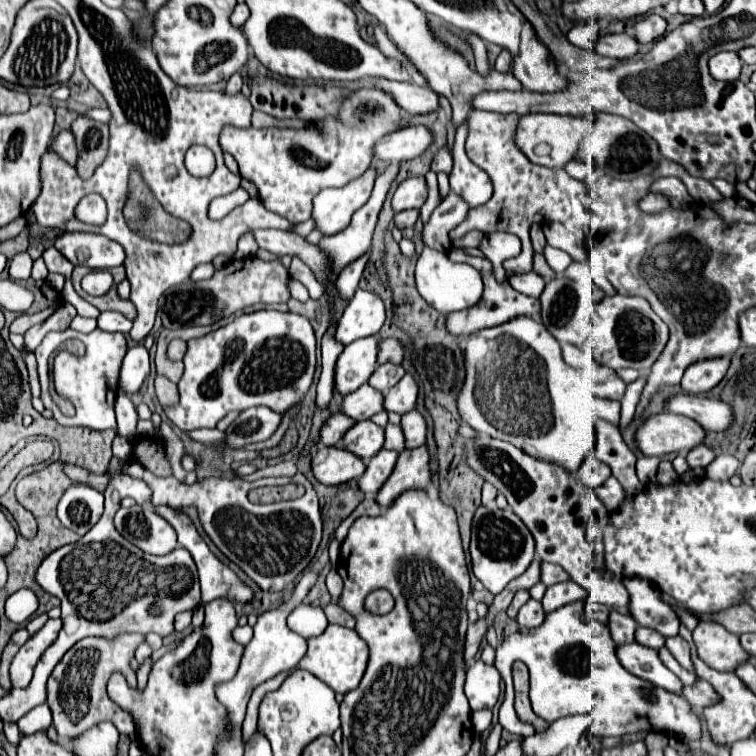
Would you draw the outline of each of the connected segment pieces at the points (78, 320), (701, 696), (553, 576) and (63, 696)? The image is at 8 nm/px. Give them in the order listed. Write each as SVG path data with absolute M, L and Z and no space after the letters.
M74 317L74 323L70 323L70 329L74 331L82 331L82 333L90 333L96 329L96 319L88 319L88 317Z
M698 679L692 687L684 687L684 697L696 709L704 709L704 707L720 701L720 695L714 691L714 687L702 679Z
M542 561L540 563L540 581L544 585L554 585L554 583L560 583L560 581L568 581L568 573L560 567L560 565L554 565L554 563L546 563Z
M128 633L118 635L112 641L86 637L76 647L66 651L64 659L54 667L50 679L48 679L48 707L54 717L54 727L58 731L58 737L62 741L68 741L80 733L84 733L88 727L94 727L100 721L110 721L118 727L120 733L132 735L134 731L134 719L128 711L124 711L120 705L116 705L106 691L106 683L112 673L122 673L132 689L136 689L136 673L130 667L130 661L134 659L136 647L142 643L142 635Z

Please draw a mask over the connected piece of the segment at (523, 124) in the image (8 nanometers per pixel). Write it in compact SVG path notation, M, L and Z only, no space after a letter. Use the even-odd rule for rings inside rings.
M528 113L520 115L518 127L514 133L514 143L516 147L536 165L552 167L552 169L562 169L568 159L572 159L580 147L580 141L588 133L590 125L594 123L596 113L588 115L556 115L556 113Z

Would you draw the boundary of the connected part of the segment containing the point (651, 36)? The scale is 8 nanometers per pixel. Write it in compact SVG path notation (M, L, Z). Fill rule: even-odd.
M646 15L642 21L636 23L636 39L640 43L654 43L656 39L660 39L666 31L666 21L660 15Z

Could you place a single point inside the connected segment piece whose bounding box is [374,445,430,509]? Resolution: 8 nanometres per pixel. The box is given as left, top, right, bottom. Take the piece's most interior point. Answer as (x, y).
(411, 471)

